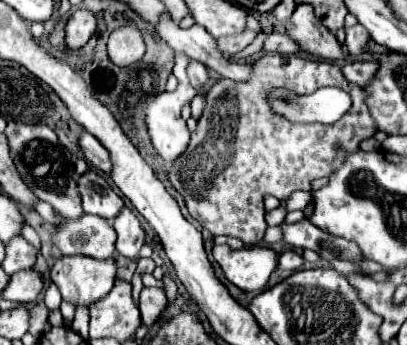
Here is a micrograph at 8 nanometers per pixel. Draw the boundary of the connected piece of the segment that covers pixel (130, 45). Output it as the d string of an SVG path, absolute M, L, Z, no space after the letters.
M123 25L113 29L107 43L107 53L109 59L119 67L127 67L139 61L145 55L145 43L141 31L135 25Z

